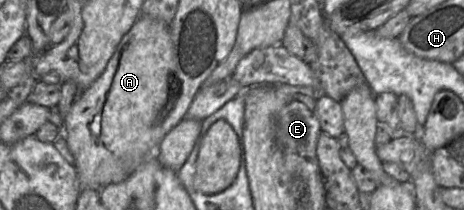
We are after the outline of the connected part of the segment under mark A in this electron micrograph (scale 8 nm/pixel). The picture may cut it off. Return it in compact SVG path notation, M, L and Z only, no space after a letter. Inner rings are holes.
M140 16L132 28L121 39L104 72L94 81L90 87L80 92L79 96L74 101L70 111L63 119L65 139L70 151L75 158L74 167L78 175L81 190L91 189L100 191L102 188L110 184L123 182L129 178L138 167L140 167L151 157L155 156L162 139L161 119L158 119L158 116L167 106L167 104L174 102L176 92L177 79L175 76L174 48L170 26L167 26L161 21L152 19L150 17Z

